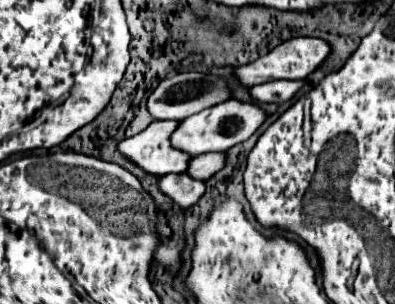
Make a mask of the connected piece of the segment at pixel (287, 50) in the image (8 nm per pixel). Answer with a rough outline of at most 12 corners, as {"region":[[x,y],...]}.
{"region":[[313,37],[277,45],[235,73],[245,87],[305,79],[329,55]]}

